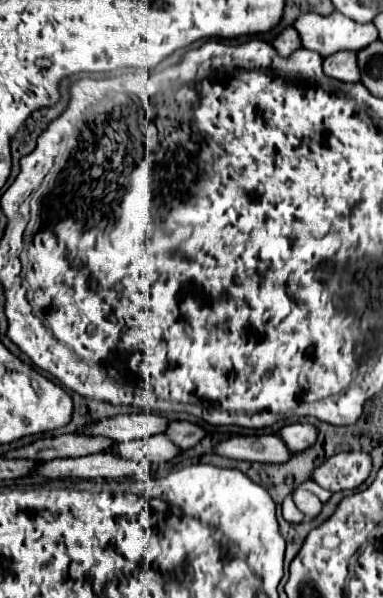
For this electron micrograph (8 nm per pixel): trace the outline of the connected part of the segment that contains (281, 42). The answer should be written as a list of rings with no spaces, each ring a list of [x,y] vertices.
[[[286,26],[278,32],[276,38],[270,40],[270,44],[276,48],[276,52],[280,56],[288,56],[290,52],[294,52],[294,48],[300,48],[300,40],[298,40],[298,32],[294,32],[292,26]]]

